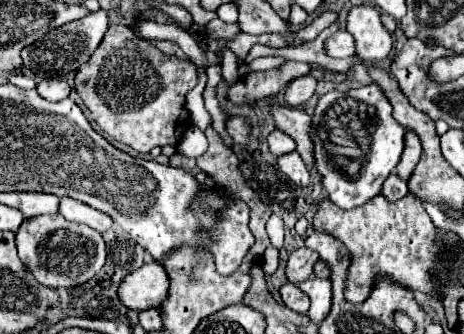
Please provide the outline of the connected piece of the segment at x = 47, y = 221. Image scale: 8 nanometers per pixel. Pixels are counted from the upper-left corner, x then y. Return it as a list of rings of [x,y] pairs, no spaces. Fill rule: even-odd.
[[[60,213],[24,219],[16,231],[20,261],[32,271],[34,279],[46,287],[76,287],[90,281],[106,261],[106,245],[98,231],[82,223],[72,223]]]

